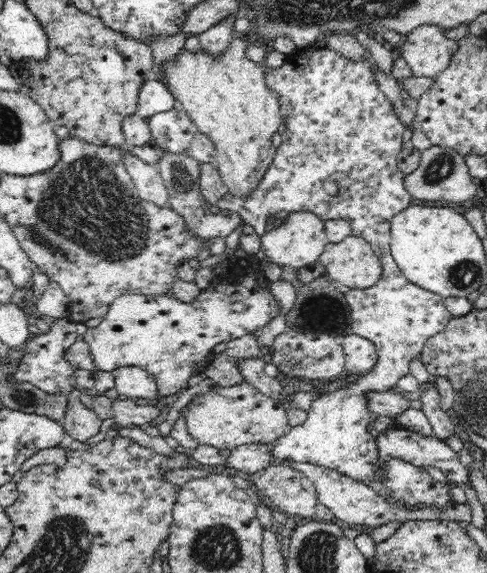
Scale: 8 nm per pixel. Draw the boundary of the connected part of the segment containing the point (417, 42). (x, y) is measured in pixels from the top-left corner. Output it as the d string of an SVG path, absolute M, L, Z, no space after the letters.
M424 25L417 27L403 37L402 58L412 70L413 77L436 78L450 64L452 53L456 51L458 43L450 41L444 36L444 30L438 25Z

